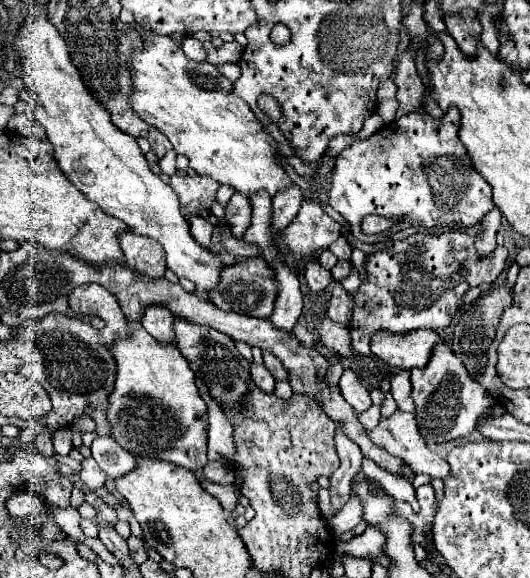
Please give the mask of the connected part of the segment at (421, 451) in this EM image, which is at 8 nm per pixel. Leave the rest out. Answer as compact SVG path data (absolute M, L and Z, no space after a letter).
M395 412L393 416L389 418L381 418L381 422L377 424L375 430L367 430L366 435L381 448L385 448L389 454L393 456L399 456L403 458L413 474L429 474L431 478L441 478L445 480L449 476L449 464L437 456L435 452L431 452L427 446L425 446L425 440L423 436L417 432L417 424L415 424L415 416L409 414L409 412Z

